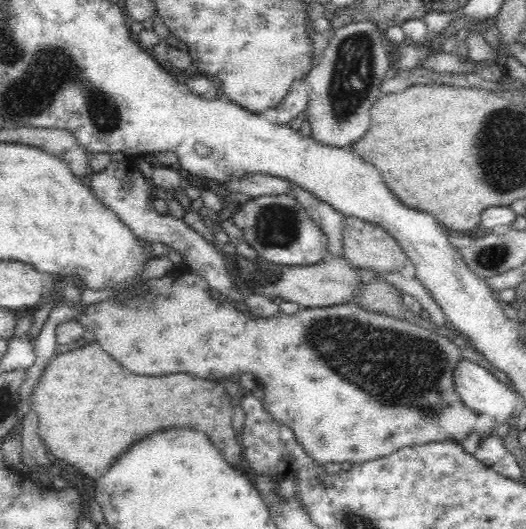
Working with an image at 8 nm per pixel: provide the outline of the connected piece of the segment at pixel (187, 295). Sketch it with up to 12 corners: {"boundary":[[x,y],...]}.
{"boundary":[[191,270],[76,322],[124,369],[251,373],[312,462],[463,441],[459,339],[245,315]]}

